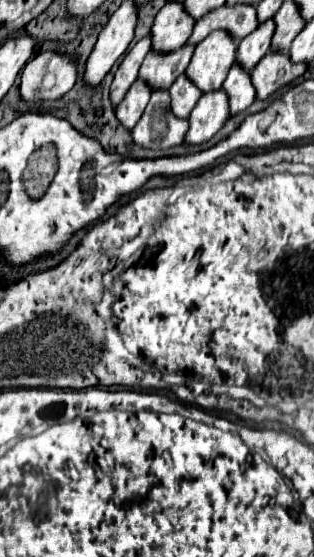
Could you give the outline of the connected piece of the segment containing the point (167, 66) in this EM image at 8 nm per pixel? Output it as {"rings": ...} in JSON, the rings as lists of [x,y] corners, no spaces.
{"rings":[[[184,46],[178,52],[170,52],[170,56],[154,56],[148,52],[144,58],[138,78],[150,86],[150,90],[168,90],[172,82],[184,74],[186,66],[190,64],[194,46]]]}

